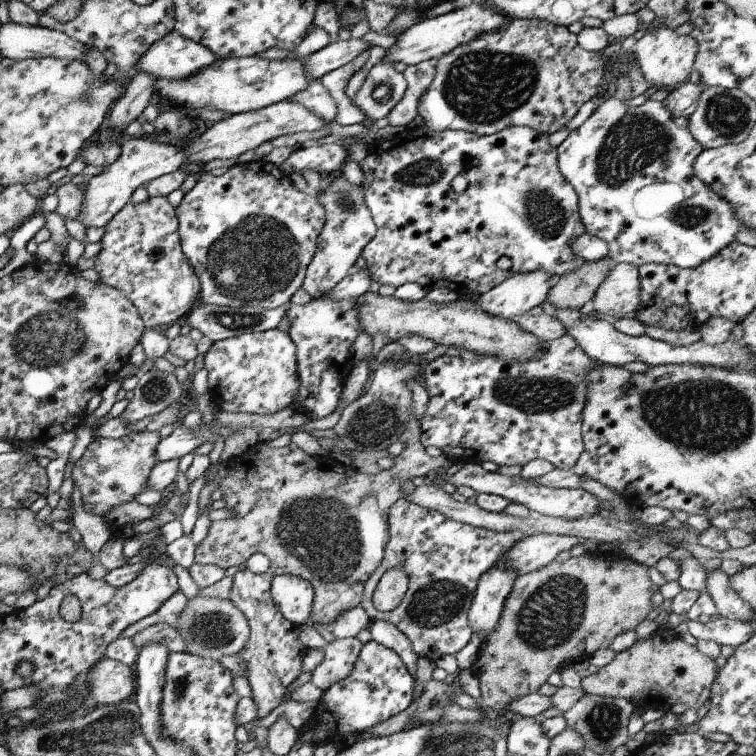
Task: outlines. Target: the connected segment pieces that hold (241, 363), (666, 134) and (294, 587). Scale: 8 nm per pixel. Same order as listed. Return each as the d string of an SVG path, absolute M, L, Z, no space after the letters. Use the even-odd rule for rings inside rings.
M277 329L213 342L198 362L207 371L211 406L221 411L271 415L289 406L299 388L295 344L288 332Z
M618 96L607 98L579 128L570 131L567 138L556 148L557 169L577 194L579 217L585 233L607 242L607 246L609 246L608 256L615 263L630 263L637 268L643 264L654 263L685 269L699 266L701 262L707 262L709 258L719 254L719 250L723 250L723 246L736 242L734 235L743 224L739 222L739 218L735 215L733 206L723 196L715 194L707 184L703 184L693 174L693 162L695 162L695 158L699 156L703 148L701 148L701 144L696 138L689 134L687 117L674 116L671 112L667 112L667 108L663 108L663 102L647 99L643 104L631 108L631 106L629 107L621 101Z
M289 576L273 577L269 590L282 618L295 628L308 621L314 593L307 580Z

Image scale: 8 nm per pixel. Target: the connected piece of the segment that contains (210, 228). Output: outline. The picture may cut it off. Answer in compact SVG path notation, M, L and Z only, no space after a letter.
M269 162L237 163L221 176L211 176L208 172L196 176L195 186L183 194L174 212L181 252L199 278L200 301L216 307L247 306L263 310L278 308L290 301L302 286L307 264L315 254L315 244L325 222L323 206L305 193L305 190L294 188L291 180Z

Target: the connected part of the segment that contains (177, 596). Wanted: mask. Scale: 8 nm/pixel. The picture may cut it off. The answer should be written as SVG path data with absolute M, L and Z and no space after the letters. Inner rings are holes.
M176 591L155 612L126 627L120 633L119 638L132 638L147 626L158 623L166 623L175 631L177 629L177 618L185 609L185 604L187 604L185 596L181 591Z

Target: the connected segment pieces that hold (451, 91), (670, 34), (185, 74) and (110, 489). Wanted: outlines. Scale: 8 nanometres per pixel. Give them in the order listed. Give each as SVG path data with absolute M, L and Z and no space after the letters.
M511 19L507 22L507 26L503 26L503 30L493 30L487 34L479 34L477 38L473 38L467 45L457 46L455 50L443 53L435 62L435 74L431 80L431 86L419 98L417 102L417 113L423 119L423 127L434 131L443 132L443 130L461 130L467 133L475 134L475 136L487 136L509 126L527 126L532 130L538 131L541 134L550 135L560 129L563 129L569 120L577 113L577 110L585 103L591 100L598 90L604 87L605 66L599 53L585 51L579 48L576 42L576 35L567 30L565 26L555 25L551 22L539 21L538 19Z
M659 24L655 30L645 33L633 44L632 52L640 74L651 84L651 91L654 91L659 88L673 88L679 84L683 85L689 74L694 71L697 42L689 34L676 35L673 28Z
M172 31L143 52L135 69L155 78L179 82L183 78L191 78L203 68L207 70L215 60L219 58L211 50Z
M157 431L131 432L119 440L111 438L93 439L85 452L73 464L71 479L73 487L81 494L81 502L91 514L105 518L104 514L114 506L131 502L136 495L144 492L147 476L157 464L155 448L160 438Z

